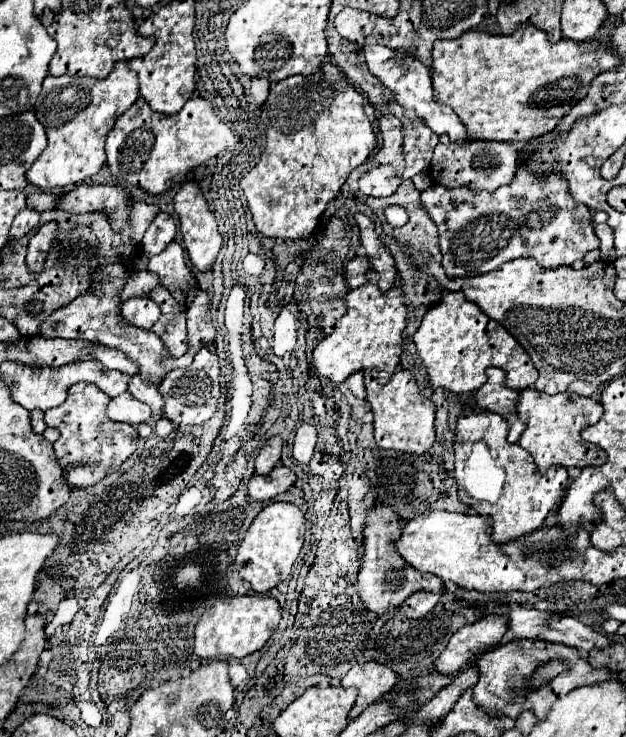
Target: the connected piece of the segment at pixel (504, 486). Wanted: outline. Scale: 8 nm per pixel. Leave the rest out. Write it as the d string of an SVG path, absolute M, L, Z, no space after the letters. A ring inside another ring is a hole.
M470 410L460 416L454 442L454 478L460 502L472 506L478 514L490 514L494 522L492 540L498 546L538 530L568 486L566 468L550 466L546 474L540 474L530 452L518 444L508 444L506 434L508 424L500 414Z

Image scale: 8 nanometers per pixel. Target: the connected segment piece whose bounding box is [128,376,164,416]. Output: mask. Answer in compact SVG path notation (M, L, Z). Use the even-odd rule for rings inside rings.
M134 376L134 378L130 380L128 390L130 390L140 402L148 404L148 406L152 408L152 414L154 414L154 416L160 416L160 414L162 414L164 398L162 398L162 394L158 392L156 386L150 386L150 384L146 384L144 380L140 380L140 376Z

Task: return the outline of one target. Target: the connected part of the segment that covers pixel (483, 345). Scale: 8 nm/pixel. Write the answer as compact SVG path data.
M462 292L444 294L444 298L426 312L414 334L414 344L426 366L432 388L444 388L454 394L474 392L482 386L484 370L488 366L502 368L506 372L506 386L512 390L532 388L538 378L538 370L528 352L504 330L502 324L488 318L474 302L466 300Z

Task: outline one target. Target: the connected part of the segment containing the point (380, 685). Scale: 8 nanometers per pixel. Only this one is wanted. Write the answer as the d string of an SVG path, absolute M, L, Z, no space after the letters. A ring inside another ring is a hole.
M366 662L350 668L348 674L342 678L342 684L358 688L358 698L350 710L352 720L360 716L370 704L374 704L378 698L382 698L392 690L392 686L396 684L396 674L384 664Z

